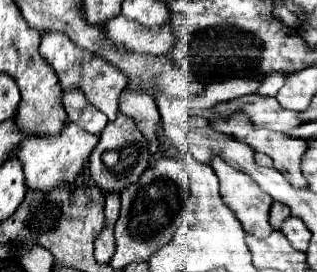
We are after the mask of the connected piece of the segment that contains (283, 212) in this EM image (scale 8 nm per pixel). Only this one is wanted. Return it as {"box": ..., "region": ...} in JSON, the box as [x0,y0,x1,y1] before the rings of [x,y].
{"box":[271,205,291,229],"region":[[[273,205],[271,207],[271,223],[273,223],[273,227],[279,229],[281,223],[283,223],[283,219],[287,219],[289,215],[291,215],[291,211],[285,205]]]}

